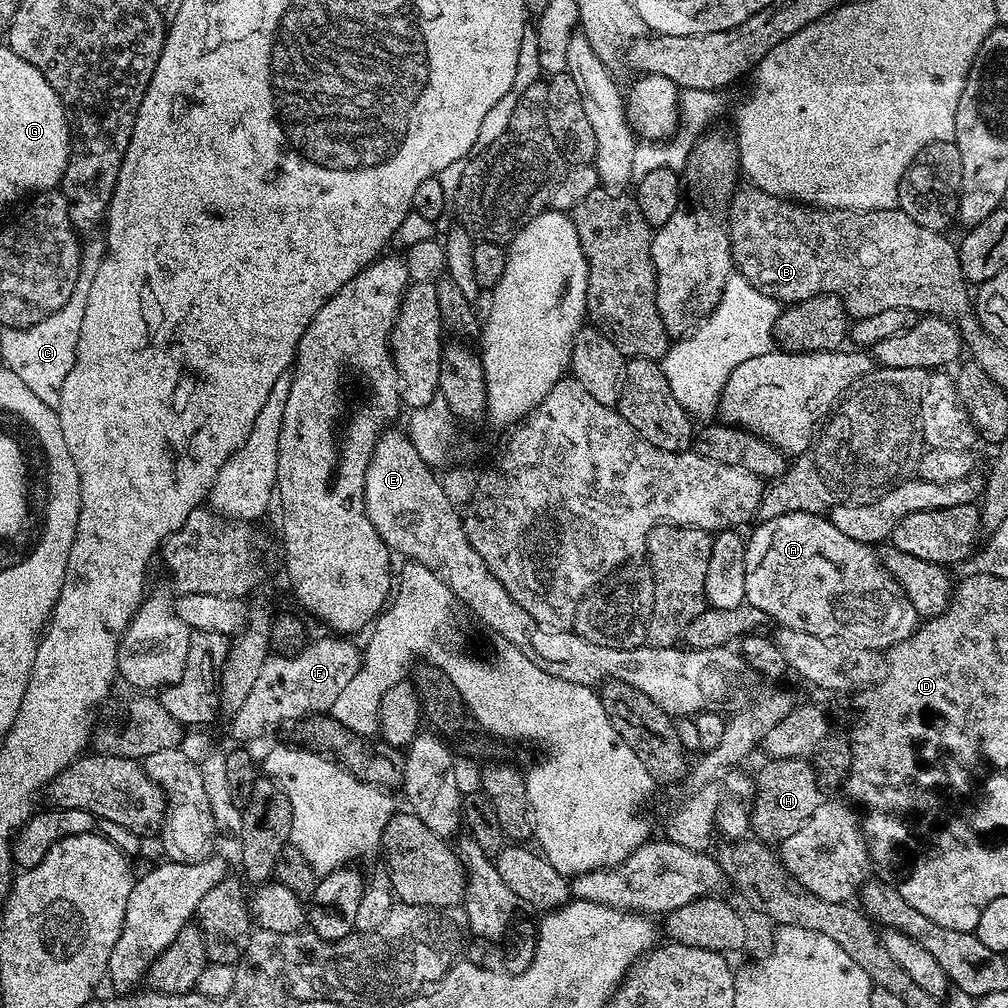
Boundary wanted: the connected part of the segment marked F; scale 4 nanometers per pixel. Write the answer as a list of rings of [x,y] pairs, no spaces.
[[[329,636],[324,640],[311,641],[297,653],[273,653],[262,664],[253,689],[233,714],[228,724],[228,734],[236,744],[248,744],[260,739],[270,728],[282,722],[293,722],[313,714],[331,711],[335,699],[344,687],[358,674],[363,651],[346,638]]]

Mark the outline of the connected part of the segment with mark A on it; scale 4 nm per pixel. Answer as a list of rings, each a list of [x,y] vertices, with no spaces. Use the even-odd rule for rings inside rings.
[[[814,513],[782,514],[781,517],[770,518],[769,521],[760,520],[757,525],[757,528],[752,532],[752,537],[750,535],[747,537],[744,549],[744,557],[746,558],[746,590],[748,591],[747,603],[758,606],[764,612],[765,617],[772,619],[773,616],[777,620],[775,623],[780,626],[804,628],[815,636],[837,636],[840,640],[861,644],[863,648],[875,648],[877,650],[887,650],[893,644],[910,638],[910,634],[916,632],[922,620],[920,613],[916,612],[910,602],[910,598],[905,596],[902,586],[898,586],[896,579],[884,569],[883,564],[880,563],[879,555],[875,551],[872,553],[874,548],[871,543],[864,543],[847,537],[828,518],[818,518]]]

